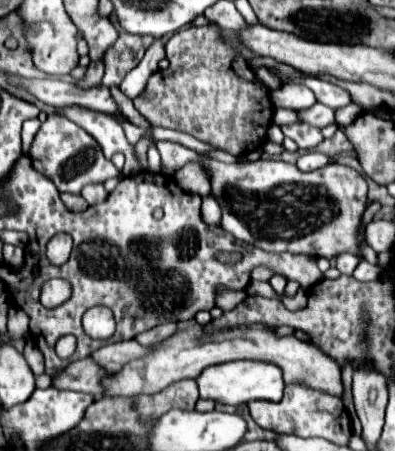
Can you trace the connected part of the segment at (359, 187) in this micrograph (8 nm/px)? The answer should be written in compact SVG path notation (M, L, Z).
M156 142L156 148L162 156L162 164L168 170L180 170L188 162L202 164L210 176L212 176L212 194L218 198L222 206L222 222L224 230L228 230L232 236L242 240L244 244L262 248L262 250L274 250L274 252L292 252L292 254L312 254L316 258L334 258L334 252L350 252L362 260L360 244L364 242L362 232L362 214L366 210L368 200L368 184L366 178L356 172L350 166L342 164L328 164L324 168L302 172L296 164L288 164L282 160L266 160L260 158L256 162L248 164L224 164L218 160L210 160L200 156L198 152L176 144L176 142Z

